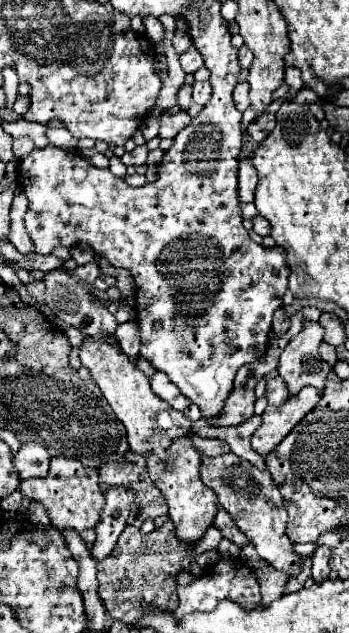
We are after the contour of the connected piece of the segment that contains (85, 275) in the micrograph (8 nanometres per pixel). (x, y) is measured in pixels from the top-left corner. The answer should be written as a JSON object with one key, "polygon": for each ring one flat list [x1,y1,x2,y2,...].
{"polygon":[[86,263,86,265,78,265,74,275,84,283,92,283,100,275,100,269,98,269,96,263]]}

